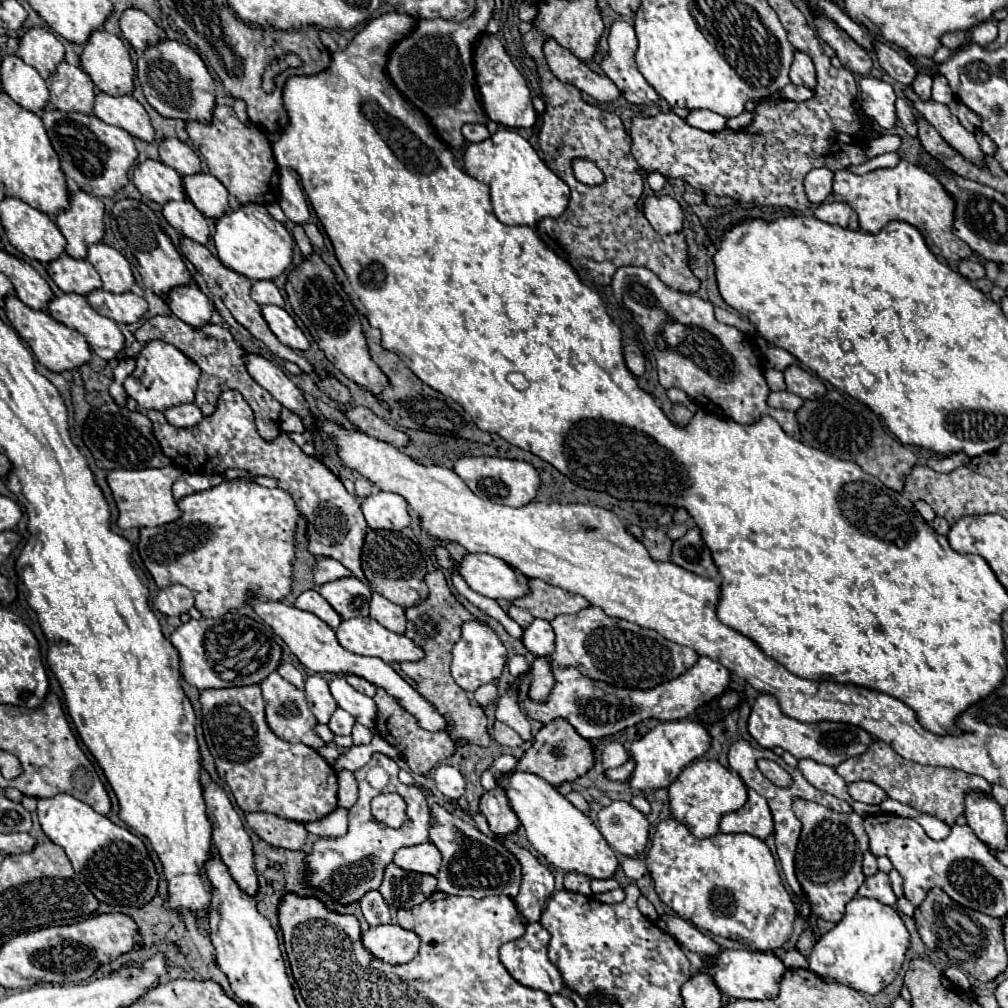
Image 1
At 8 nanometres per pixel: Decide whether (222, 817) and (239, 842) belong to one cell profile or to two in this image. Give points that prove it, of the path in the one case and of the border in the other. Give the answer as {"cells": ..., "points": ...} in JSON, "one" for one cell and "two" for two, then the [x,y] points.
{"cells":"one","points":[[230,830]]}

